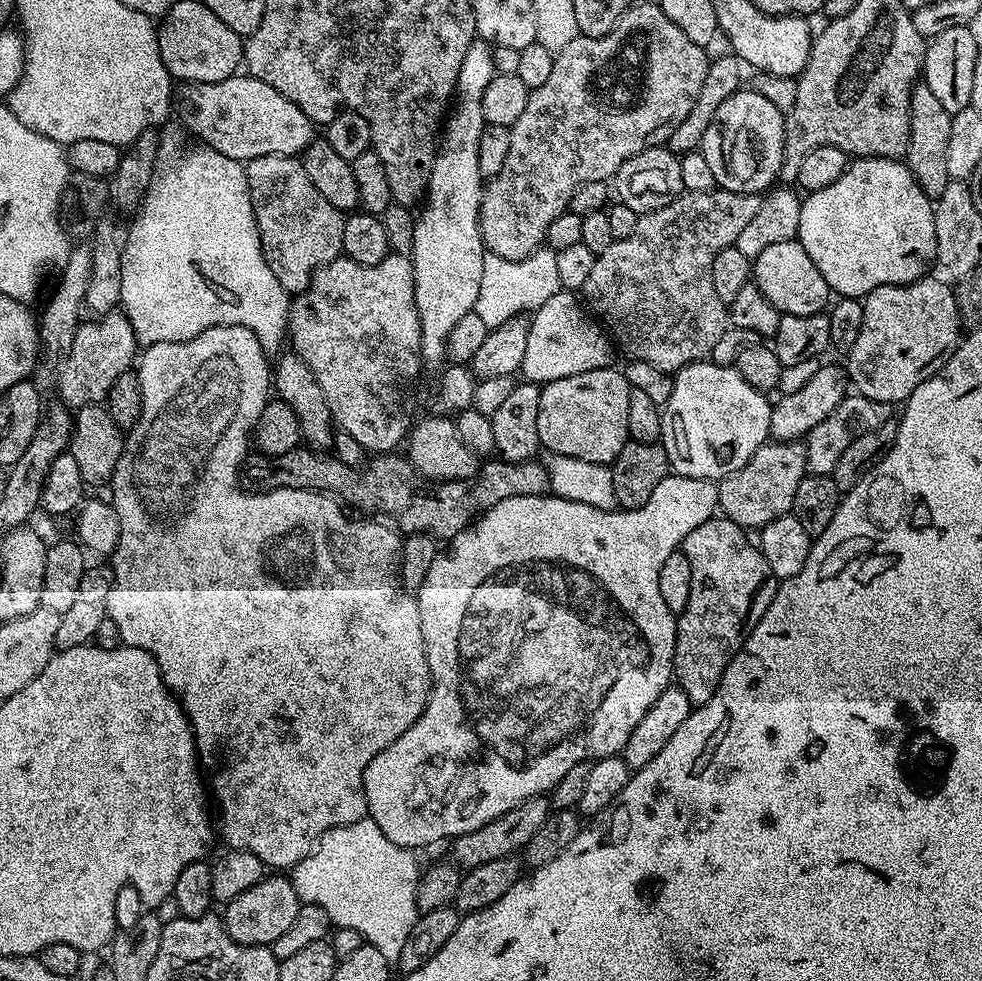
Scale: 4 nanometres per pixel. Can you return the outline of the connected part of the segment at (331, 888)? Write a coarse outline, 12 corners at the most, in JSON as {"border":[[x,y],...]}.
{"border":[[373,820],[331,830],[290,870],[301,904],[389,962],[422,868]]}

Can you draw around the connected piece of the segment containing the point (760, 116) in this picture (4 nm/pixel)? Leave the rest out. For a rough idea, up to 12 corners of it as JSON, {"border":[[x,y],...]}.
{"border":[[754,88],[718,106],[700,151],[723,191],[779,179],[785,113]]}

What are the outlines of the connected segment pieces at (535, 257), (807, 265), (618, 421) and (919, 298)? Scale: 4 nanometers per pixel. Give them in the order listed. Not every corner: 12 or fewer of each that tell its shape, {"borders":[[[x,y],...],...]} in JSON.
{"borders":[[[541,246],[521,260],[480,262],[474,310],[491,330],[559,291]],[[797,239],[754,257],[752,280],[785,316],[818,314],[830,289]],[[615,367],[543,385],[541,449],[612,465],[631,389]],[[953,285],[863,297],[846,353],[859,395],[899,405],[962,339]]]}

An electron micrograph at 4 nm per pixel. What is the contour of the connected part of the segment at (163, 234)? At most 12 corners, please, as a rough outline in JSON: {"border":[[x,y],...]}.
{"border":[[164,132],[122,254],[137,341],[281,351],[245,165]]}

